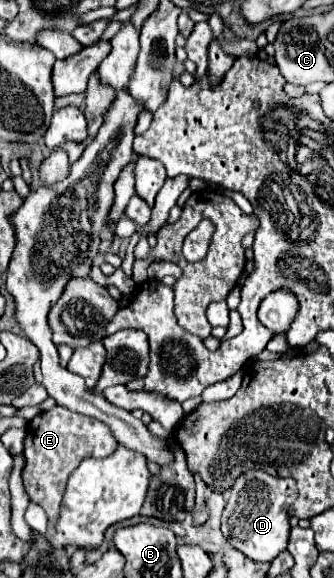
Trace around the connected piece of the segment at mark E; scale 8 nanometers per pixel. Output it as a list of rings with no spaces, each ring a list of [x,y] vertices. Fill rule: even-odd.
[[[55,405],[53,409],[43,411],[33,421],[29,421],[23,449],[23,485],[29,499],[45,509],[51,527],[55,527],[55,521],[59,519],[67,477],[79,467],[79,461],[87,457],[107,457],[117,449],[117,445],[119,443],[115,441],[115,435],[111,429],[107,429],[107,425],[103,425],[103,421],[73,413],[61,405]]]

